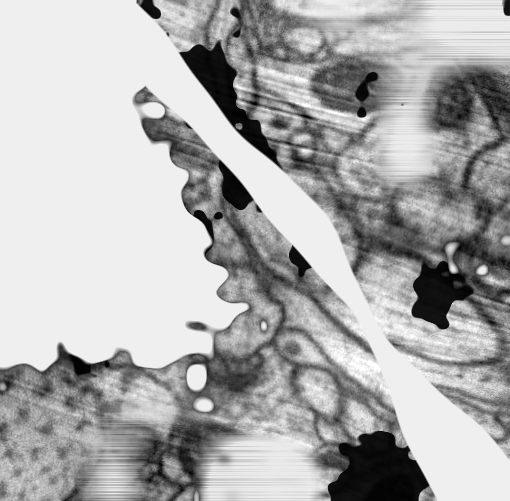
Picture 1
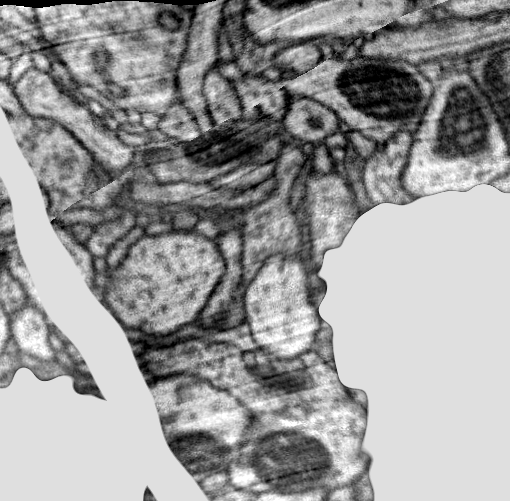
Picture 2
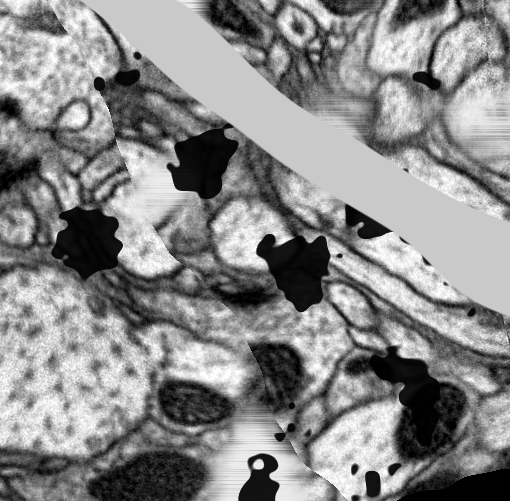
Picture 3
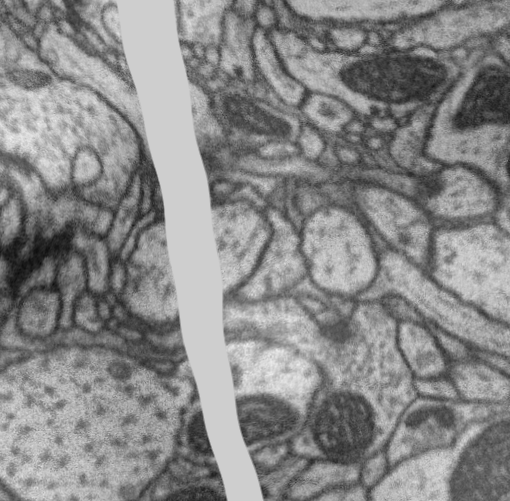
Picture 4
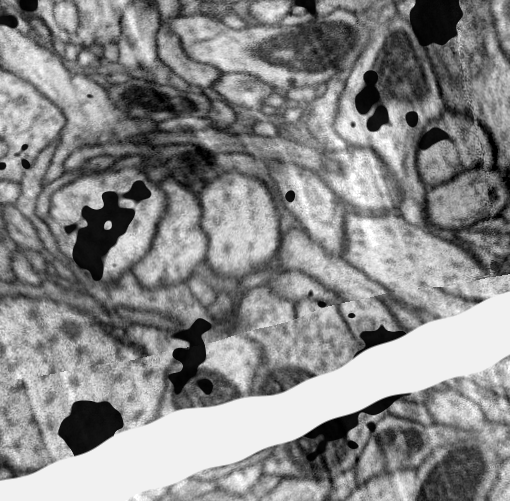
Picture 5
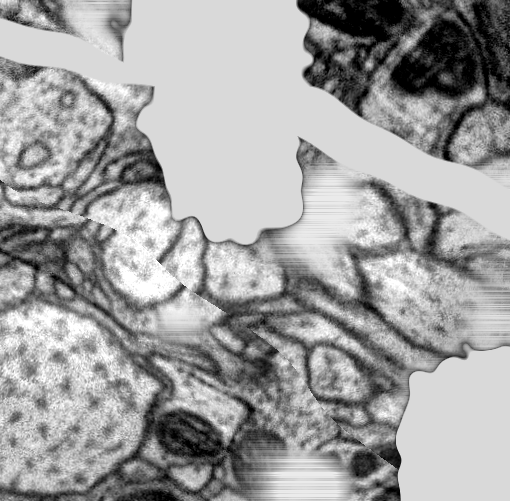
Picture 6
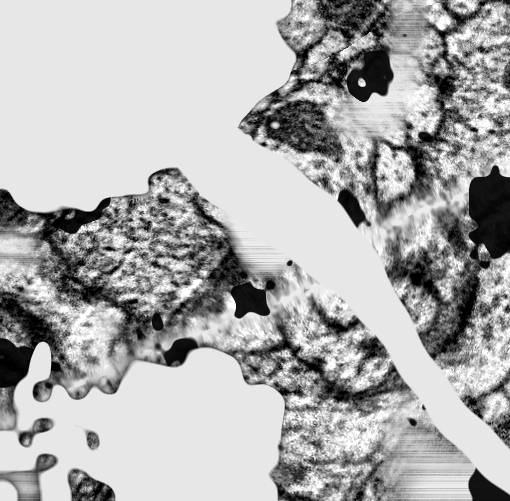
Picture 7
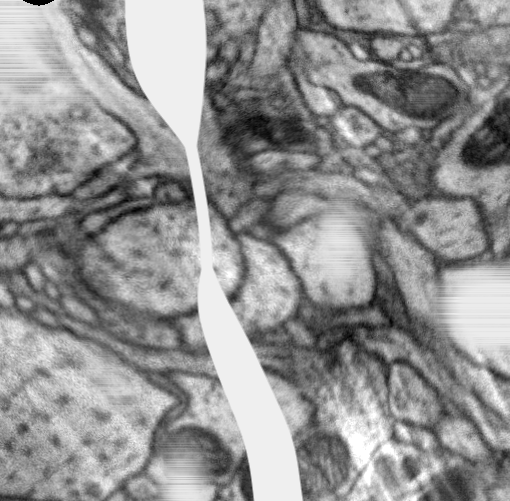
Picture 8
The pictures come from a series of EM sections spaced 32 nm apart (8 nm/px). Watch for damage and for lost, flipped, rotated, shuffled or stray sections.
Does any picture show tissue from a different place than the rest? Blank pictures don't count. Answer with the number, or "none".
7

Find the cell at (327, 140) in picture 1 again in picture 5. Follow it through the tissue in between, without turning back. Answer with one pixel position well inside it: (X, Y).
(306, 94)

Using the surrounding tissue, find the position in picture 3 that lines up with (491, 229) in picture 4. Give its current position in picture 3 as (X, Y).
(421, 154)

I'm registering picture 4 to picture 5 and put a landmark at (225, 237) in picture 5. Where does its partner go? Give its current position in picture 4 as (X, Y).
(326, 260)

